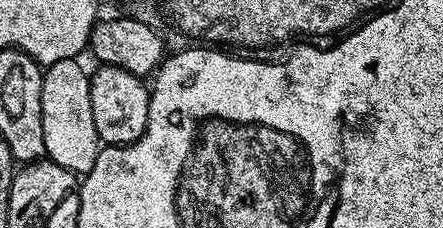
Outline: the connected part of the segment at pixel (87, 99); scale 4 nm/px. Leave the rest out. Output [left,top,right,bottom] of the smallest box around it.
[41,58,101,175]

